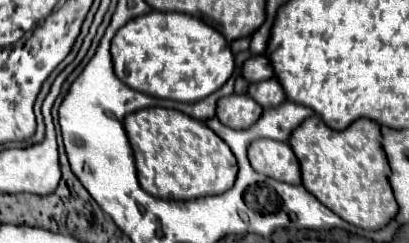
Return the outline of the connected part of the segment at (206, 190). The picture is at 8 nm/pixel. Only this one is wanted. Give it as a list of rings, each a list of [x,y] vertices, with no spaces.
[[[148,107],[130,113],[124,119],[124,127],[134,149],[140,185],[152,197],[188,201],[226,193],[234,185],[238,161],[230,147],[206,123],[176,109]]]

